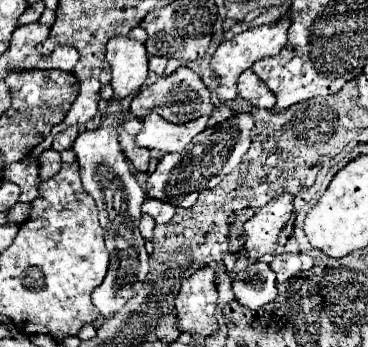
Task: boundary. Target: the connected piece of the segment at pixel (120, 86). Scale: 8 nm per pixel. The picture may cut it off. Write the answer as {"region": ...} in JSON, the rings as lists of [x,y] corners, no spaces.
{"region":[[[128,36],[112,38],[106,44],[106,60],[112,66],[112,88],[118,100],[140,90],[148,76],[148,52],[144,42]]]}

